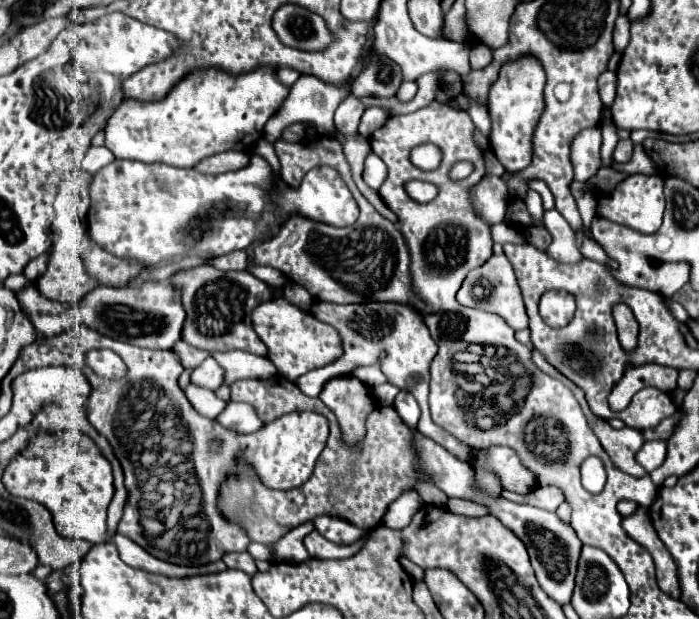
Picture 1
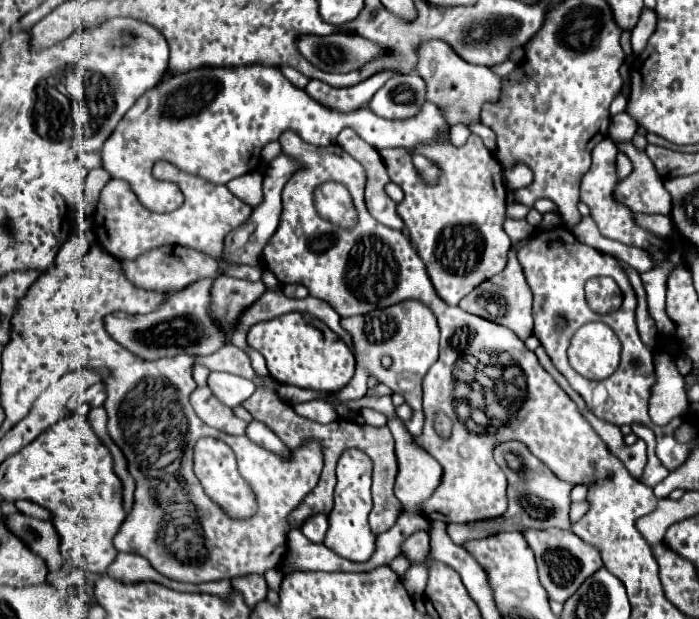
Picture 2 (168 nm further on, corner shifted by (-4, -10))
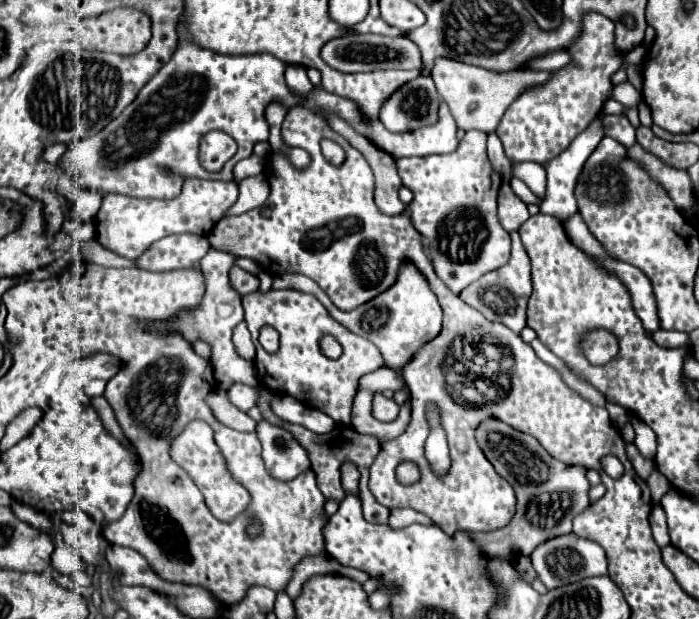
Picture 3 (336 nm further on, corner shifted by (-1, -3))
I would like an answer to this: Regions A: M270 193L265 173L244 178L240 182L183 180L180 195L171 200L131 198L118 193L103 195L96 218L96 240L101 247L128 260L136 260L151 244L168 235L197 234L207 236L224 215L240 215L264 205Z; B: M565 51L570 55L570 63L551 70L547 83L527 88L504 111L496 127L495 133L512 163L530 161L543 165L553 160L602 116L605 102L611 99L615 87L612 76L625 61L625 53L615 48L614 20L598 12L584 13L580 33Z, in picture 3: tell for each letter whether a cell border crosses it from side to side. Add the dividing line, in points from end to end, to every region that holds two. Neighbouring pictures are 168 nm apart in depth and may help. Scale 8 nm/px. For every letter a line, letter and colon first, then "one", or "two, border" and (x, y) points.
A: two, border (237, 183), (237, 198), (226, 212), (227, 214)
B: one

